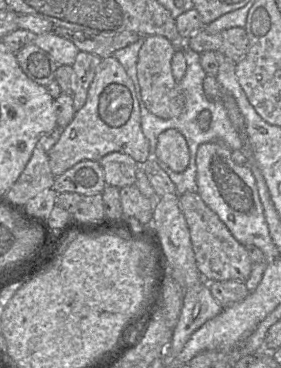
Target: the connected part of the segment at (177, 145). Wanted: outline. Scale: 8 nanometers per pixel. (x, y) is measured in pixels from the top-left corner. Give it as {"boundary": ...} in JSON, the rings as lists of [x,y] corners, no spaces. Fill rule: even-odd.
{"boundary":[[[166,129],[159,134],[154,156],[174,172],[183,172],[190,159],[184,136],[176,129]]]}

